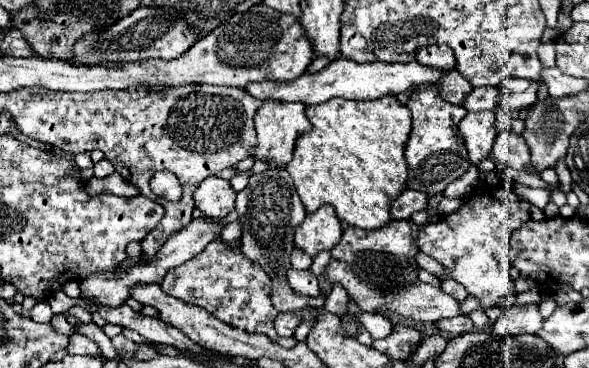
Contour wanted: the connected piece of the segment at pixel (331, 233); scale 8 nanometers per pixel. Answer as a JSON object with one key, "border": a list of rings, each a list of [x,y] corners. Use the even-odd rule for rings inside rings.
{"border":[[[322,205],[316,213],[306,213],[304,221],[296,227],[294,243],[308,255],[316,255],[324,249],[332,249],[342,237],[340,219],[332,205]]]}

